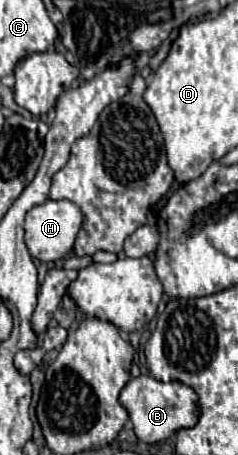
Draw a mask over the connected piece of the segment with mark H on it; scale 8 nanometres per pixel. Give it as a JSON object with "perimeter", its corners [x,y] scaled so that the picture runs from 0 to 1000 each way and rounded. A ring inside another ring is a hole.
{"perimeter":[[[193,440],[168,453],[143,453],[109,466],[101,505],[109,505],[109,541],[126,558],[176,576],[227,576],[269,567],[319,527],[319,514],[345,497],[345,466],[294,440]]]}

